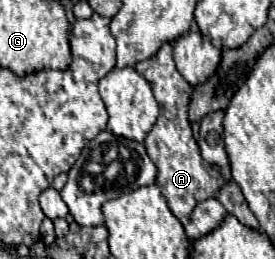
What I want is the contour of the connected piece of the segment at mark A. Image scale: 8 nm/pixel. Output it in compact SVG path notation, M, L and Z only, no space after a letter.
M165 43L157 55L137 63L133 69L149 81L159 103L159 117L149 135L145 137L147 155L159 169L155 183L159 185L163 197L167 199L167 205L173 211L173 215L185 225L191 219L193 207L203 199L215 197L219 187L223 187L225 179L215 167L211 167L199 155L199 147L193 139L191 125L187 121L187 99L191 95L191 85L175 69L175 63L171 59L171 45Z

